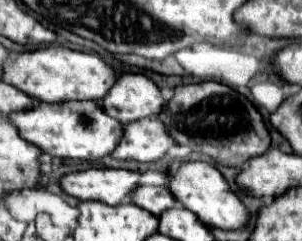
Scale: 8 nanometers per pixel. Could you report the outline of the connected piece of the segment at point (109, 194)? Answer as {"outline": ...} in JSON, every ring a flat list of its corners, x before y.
{"outline":[[85,169,63,175,59,185,67,195,79,201,93,199,119,205,139,185,139,173,123,169]]}

